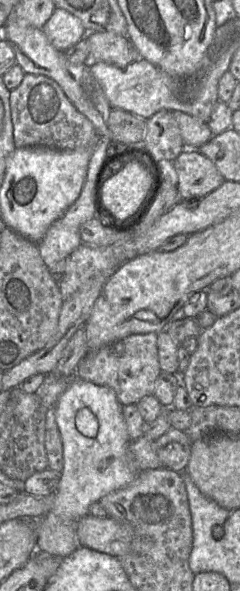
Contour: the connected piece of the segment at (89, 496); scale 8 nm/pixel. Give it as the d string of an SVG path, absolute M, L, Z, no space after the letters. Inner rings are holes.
M75 378L68 388L59 396L55 404L55 417L62 439L64 466L57 490L54 493L54 504L49 512L37 521L37 551L66 557L78 549L81 544L76 533L76 523L89 515L91 504L112 491L131 483L138 473L130 467L129 444L131 441L122 412L123 405L117 400L113 389ZM83 409L92 411L98 421L98 431L94 437L84 436L77 428L76 415Z

